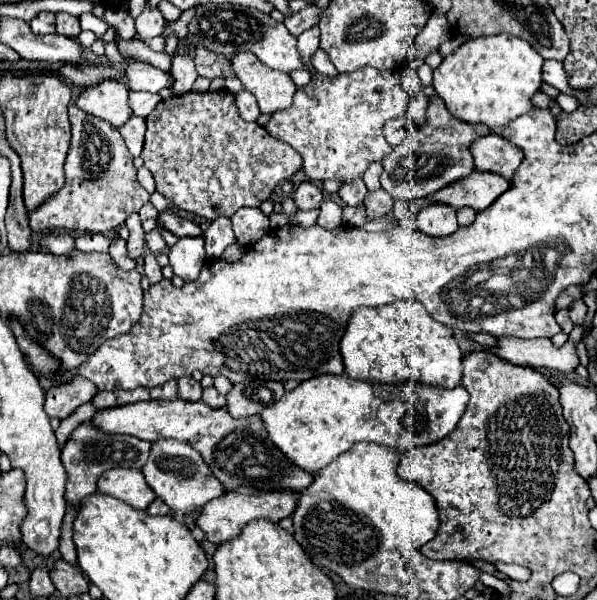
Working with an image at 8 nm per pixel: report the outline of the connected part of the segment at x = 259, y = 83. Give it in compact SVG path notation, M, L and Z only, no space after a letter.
M251 52L235 54L231 68L243 88L255 94L261 114L273 114L289 108L295 94L295 84L287 74L267 68L261 60L251 56Z

